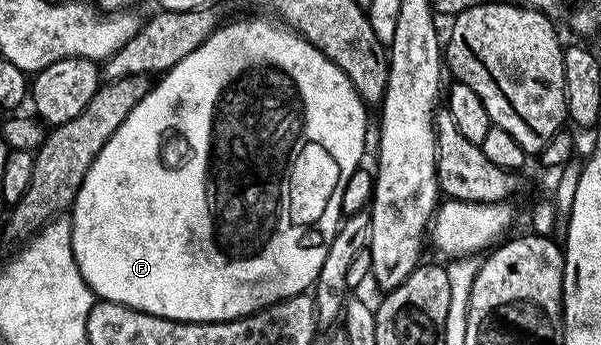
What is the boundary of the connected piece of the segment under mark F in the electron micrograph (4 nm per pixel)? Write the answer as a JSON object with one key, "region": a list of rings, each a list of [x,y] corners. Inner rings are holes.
{"region":[[[269,20],[222,23],[194,52],[187,54],[187,58],[180,60],[150,87],[143,102],[139,102],[139,106],[127,114],[119,130],[111,134],[107,146],[99,150],[91,170],[87,170],[83,178],[83,186],[79,186],[79,194],[73,199],[71,209],[71,242],[75,262],[94,297],[119,302],[128,308],[168,320],[215,324],[249,316],[260,308],[268,308],[270,304],[308,293],[312,289],[319,270],[323,270],[327,250],[341,226],[343,189],[347,187],[345,178],[363,164],[361,155],[365,152],[367,105],[351,86],[347,74],[343,74],[335,62],[328,60],[296,32],[290,32],[280,23]]]}

